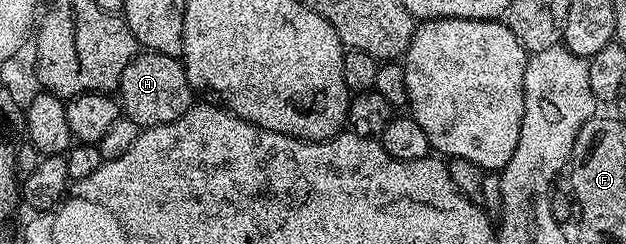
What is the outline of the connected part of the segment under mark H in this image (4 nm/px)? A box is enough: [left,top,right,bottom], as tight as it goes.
[119,51,195,130]

